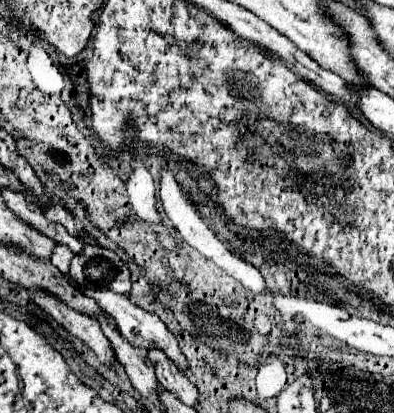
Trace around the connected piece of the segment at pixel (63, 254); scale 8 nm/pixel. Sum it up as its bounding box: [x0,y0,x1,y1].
[51,245,73,277]

